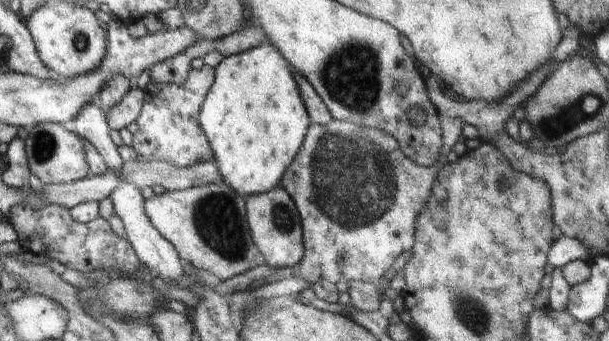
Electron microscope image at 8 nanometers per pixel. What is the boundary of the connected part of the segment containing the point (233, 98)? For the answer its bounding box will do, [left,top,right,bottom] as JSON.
[198,42,311,195]

